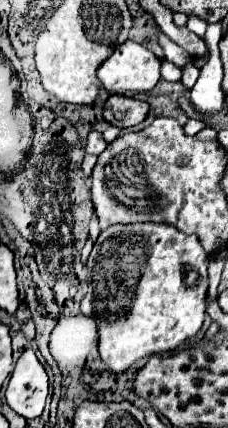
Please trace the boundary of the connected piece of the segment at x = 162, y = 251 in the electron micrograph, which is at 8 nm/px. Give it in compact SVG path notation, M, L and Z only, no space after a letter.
M115 224L99 234L87 260L89 290L81 300L81 314L93 318L99 328L99 354L113 372L125 372L141 358L165 354L195 336L205 318L209 256L195 234L179 232L171 224Z

